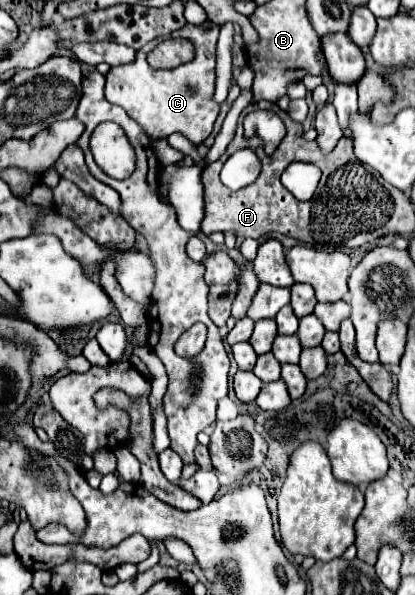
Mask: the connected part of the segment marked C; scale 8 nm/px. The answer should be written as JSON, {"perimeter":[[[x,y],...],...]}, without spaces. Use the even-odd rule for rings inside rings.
{"perimeter":[[[206,20],[200,26],[186,24],[184,28],[174,32],[174,36],[188,38],[194,42],[196,56],[192,62],[186,62],[172,70],[150,68],[150,64],[146,62],[146,56],[161,42],[161,39],[150,41],[142,50],[136,52],[134,62],[110,68],[110,72],[106,74],[106,88],[104,88],[106,100],[110,104],[124,108],[126,114],[132,120],[136,120],[152,140],[166,138],[168,134],[174,134],[174,132],[182,132],[194,144],[204,142],[210,136],[220,110],[220,104],[212,100],[214,80],[216,80],[214,50],[216,50],[218,32],[220,32],[220,26],[210,20]]]}

